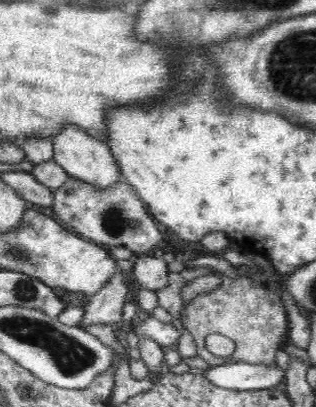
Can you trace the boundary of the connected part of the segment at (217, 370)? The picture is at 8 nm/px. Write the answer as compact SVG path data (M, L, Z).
M227 363L211 366L203 376L217 387L230 390L251 391L255 389L281 388L286 372L276 363Z

